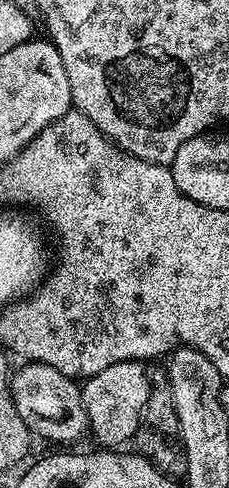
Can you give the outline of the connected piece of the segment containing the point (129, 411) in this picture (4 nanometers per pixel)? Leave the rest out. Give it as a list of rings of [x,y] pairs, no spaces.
[[[141,361],[118,362],[114,366],[106,366],[98,374],[87,377],[83,381],[82,391],[88,409],[88,430],[91,439],[96,439],[97,445],[108,450],[116,450],[135,437],[142,410],[150,398],[152,381],[150,372]]]

